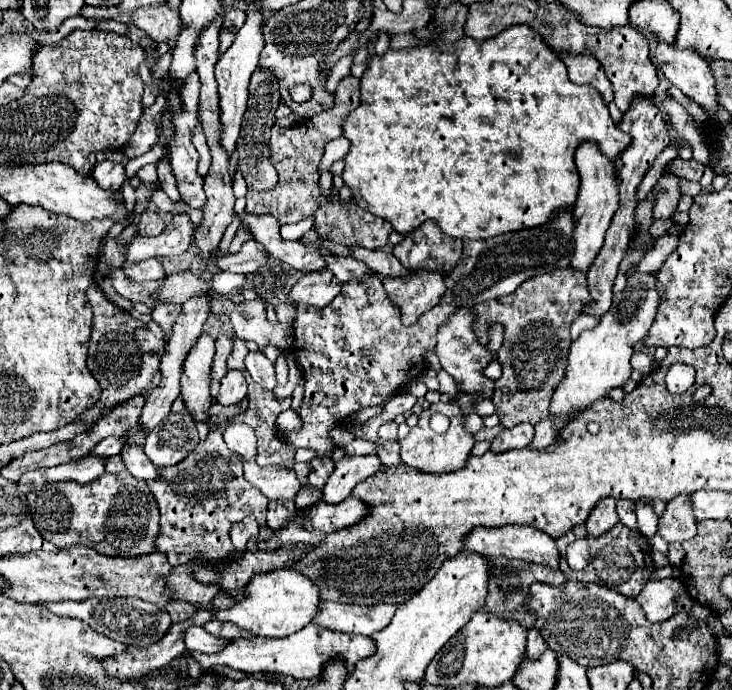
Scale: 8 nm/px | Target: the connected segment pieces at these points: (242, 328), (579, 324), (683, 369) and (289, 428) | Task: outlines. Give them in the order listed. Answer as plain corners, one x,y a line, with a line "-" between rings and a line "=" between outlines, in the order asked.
211,298
209,310
213,316
227,314
235,326
237,338
253,340
259,348
273,344
277,348
291,348
293,346
293,330
289,324
273,326
265,316
265,300
245,300
241,304
233,304
229,298
=
581,314
579,318
575,318
575,322
571,324
571,338
573,340
577,340
579,338
579,334
583,332
583,330
587,330
587,328
593,328
593,324
595,322
599,322
599,318
597,316
589,316
589,314
=
671,364
669,366
669,392
671,394
683,394
687,392
695,382
695,370
687,364
=
285,410
285,412
279,414
279,418
277,418
277,426
279,426
279,430
281,430
283,436
291,434
293,430
299,430
301,424
303,424
303,420
299,418
299,414
297,414
295,410

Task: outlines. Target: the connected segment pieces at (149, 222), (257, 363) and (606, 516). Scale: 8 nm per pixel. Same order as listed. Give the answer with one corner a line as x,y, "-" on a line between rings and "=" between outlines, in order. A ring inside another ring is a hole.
143,210
137,218
137,234
141,234
141,236
155,236
163,228
165,228
165,222
153,210
=
249,352
245,358
245,366
247,372
251,374
251,378
265,390
273,390
277,386
277,378
275,378
275,364
269,362
261,352
=
607,498
603,502
599,502
599,506
591,512
591,518
587,518
585,528
589,532
589,536
603,536
605,532
609,532
615,524
619,522
617,512
615,512
615,500

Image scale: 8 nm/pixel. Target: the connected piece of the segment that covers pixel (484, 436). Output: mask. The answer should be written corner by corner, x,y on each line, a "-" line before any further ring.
498,424
493,428
484,427
479,432
474,434
475,441
492,441
497,434
504,430
504,426
502,424

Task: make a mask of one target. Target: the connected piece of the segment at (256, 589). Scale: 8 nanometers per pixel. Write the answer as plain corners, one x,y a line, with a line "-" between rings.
275,570
275,574
259,574
259,578
251,578
245,586
245,598
241,602
219,592
211,606
215,608
213,618
221,622
233,622
245,630
251,630
255,636
281,638
311,624
319,610
319,602
319,588
311,578
297,570

